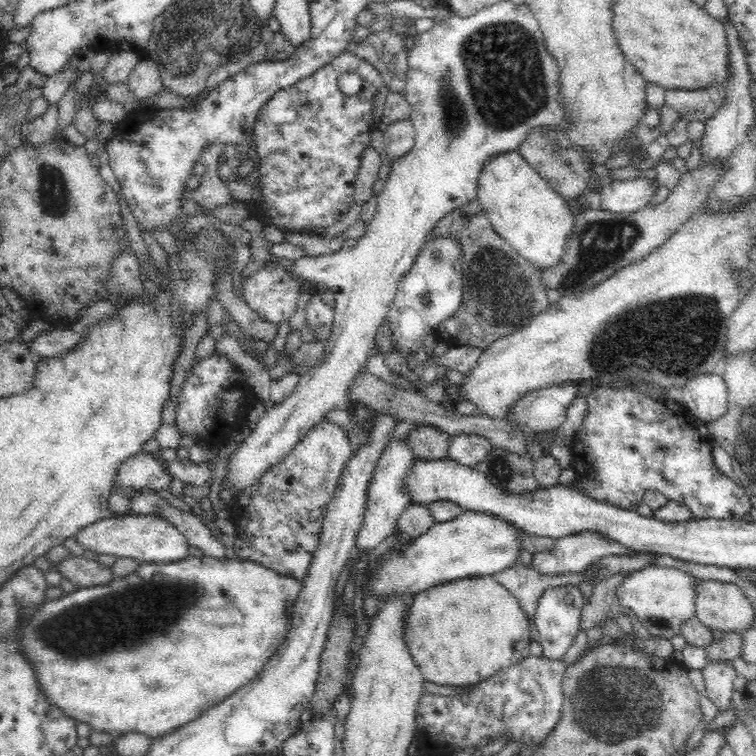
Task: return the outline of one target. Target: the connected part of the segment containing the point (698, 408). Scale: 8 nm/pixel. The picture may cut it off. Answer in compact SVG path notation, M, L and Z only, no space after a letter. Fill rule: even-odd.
M718 371L696 375L682 384L682 404L702 422L718 420L726 412L727 386Z

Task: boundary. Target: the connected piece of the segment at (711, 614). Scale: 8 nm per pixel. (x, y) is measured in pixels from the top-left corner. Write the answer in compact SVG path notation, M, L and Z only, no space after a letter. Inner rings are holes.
M697 579L693 592L694 616L704 626L724 633L750 628L754 606L734 583Z

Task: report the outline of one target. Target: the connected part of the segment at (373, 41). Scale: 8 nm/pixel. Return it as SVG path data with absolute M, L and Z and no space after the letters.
M391 30L369 35L360 43L349 43L346 51L354 56L366 59L368 64L382 78L383 86L389 92L400 92L404 95L408 70L408 52L402 47L402 37Z

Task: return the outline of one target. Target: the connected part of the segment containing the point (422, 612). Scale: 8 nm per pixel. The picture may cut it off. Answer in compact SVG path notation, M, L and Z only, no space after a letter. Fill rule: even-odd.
M493 576L466 577L417 592L404 618L404 639L428 682L440 686L476 685L530 655L534 637L528 629L528 619L518 599Z

